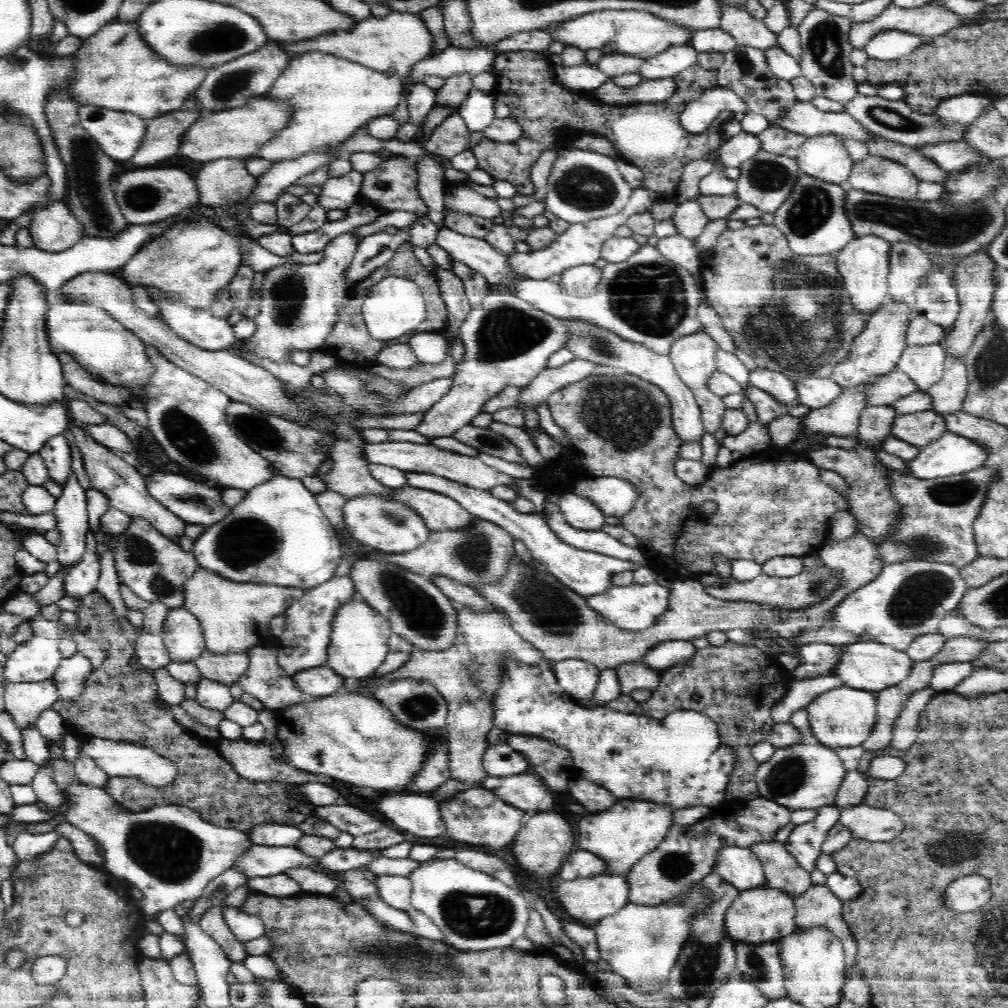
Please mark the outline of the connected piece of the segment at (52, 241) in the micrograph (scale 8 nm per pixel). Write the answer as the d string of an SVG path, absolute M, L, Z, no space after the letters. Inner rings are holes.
M54 201L36 211L29 222L28 232L34 248L45 252L63 252L74 247L86 237L85 230L70 207Z

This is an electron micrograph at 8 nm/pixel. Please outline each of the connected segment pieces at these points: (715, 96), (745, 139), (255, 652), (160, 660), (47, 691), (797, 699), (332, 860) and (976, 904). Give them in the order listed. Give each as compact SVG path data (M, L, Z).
M712 87L680 113L681 126L692 134L704 132L722 111L750 112L747 102L729 88Z
M740 132L724 141L718 150L718 163L721 167L739 168L762 149L757 135Z
M255 646L249 653L248 671L237 681L242 689L260 700L266 709L278 713L297 703L302 703L307 697L297 688L293 678L286 675L284 669L278 665L278 650L276 648L266 648Z
M140 631L135 648L135 656L147 670L165 668L172 662L160 634Z
M55 681L22 682L5 684L5 710L12 716L19 730L36 727L40 714L52 709L61 700Z
M832 673L820 674L810 680L795 679L790 683L790 688L784 696L780 697L780 702L772 708L772 719L774 723L791 723L792 716L801 709L812 704L813 699L820 694L829 692L836 688L842 688L844 683Z
M352 846L348 848L338 847L330 850L328 854L324 854L322 858L318 858L318 862L325 866L325 868L329 868L329 870L346 872L346 870L370 864L374 859L380 857L381 853L382 849L368 851Z
M971 874L948 884L943 896L943 905L953 912L967 913L984 906L990 896L990 881L985 876Z

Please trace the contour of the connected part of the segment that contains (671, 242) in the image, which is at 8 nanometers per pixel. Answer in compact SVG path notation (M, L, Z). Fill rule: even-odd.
M677 233L675 236L660 239L656 248L662 256L673 263L688 269L693 274L699 272L701 259L695 249L694 240Z

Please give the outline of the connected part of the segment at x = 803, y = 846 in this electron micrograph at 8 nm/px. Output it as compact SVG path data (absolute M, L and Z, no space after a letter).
M834 804L819 808L814 820L796 825L790 833L785 847L804 870L810 872L816 869L822 844L828 832L839 823L840 812L841 808Z

